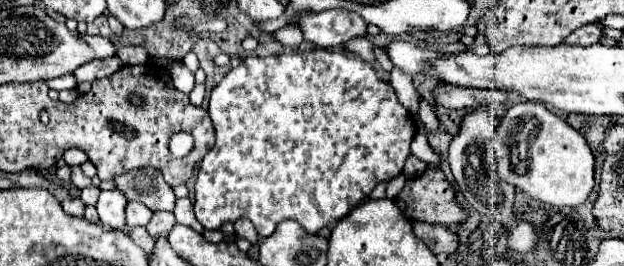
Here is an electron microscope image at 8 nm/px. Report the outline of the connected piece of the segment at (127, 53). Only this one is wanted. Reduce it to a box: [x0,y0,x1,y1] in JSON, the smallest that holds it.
[118,47,146,65]

